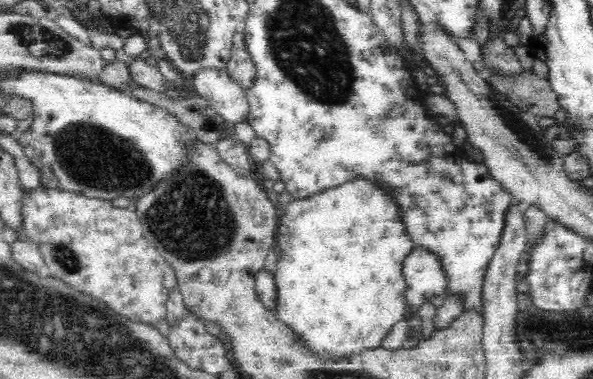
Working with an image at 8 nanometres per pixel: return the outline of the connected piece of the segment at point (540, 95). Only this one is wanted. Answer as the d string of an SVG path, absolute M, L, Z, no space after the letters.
M521 69L519 73L487 74L486 80L523 111L539 118L553 118L560 108L558 95L550 81L533 71Z

